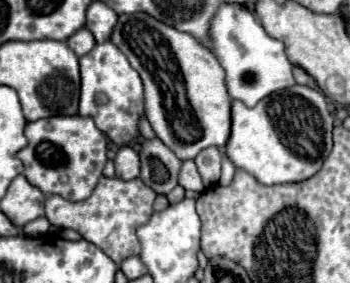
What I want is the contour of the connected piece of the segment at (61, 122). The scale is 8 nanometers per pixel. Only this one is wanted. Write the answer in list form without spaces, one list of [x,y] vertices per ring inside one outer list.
[[[51,116],[29,122],[25,128],[29,144],[17,152],[17,158],[25,166],[25,178],[39,188],[43,194],[59,194],[71,202],[81,202],[89,198],[93,186],[97,186],[107,164],[107,138],[95,128],[93,118],[73,116]]]

